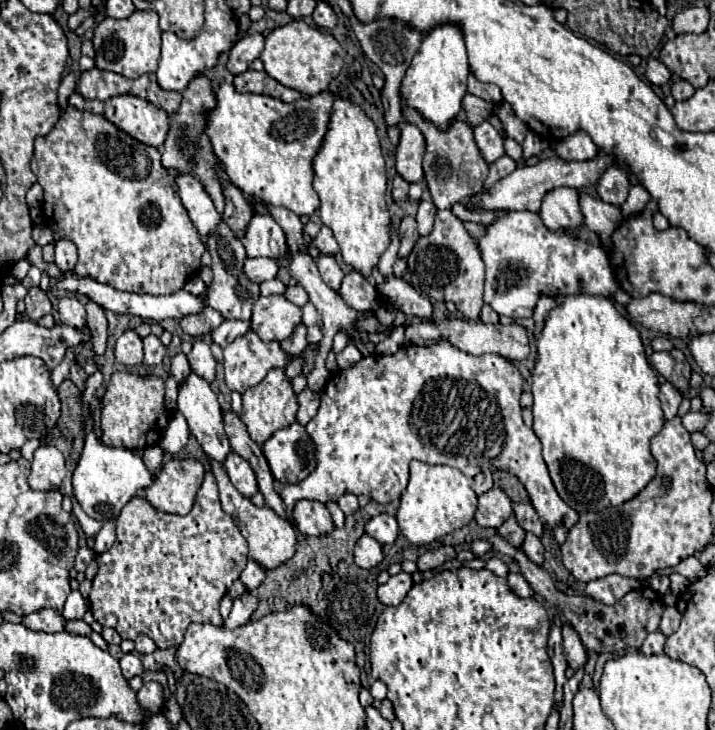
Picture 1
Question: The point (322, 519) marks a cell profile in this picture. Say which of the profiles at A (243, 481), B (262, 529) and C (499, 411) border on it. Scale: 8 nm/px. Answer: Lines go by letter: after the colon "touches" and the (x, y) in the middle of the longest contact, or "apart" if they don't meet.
A: apart
B: touches (293, 525)
C: touches (302, 499)

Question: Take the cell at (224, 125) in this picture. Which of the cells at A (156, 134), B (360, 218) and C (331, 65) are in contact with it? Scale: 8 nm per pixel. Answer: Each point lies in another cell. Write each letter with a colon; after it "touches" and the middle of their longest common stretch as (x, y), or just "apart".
A: apart
B: touches (317, 151)
C: touches (316, 93)

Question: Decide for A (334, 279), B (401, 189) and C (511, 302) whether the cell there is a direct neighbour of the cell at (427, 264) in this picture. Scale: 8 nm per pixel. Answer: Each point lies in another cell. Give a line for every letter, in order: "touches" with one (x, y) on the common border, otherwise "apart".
A: apart
B: apart
C: touches (484, 270)

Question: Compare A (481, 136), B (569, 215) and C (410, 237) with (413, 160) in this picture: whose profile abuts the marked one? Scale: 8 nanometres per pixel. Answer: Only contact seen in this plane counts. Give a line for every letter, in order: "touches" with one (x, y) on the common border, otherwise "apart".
A: apart
B: apart
C: apart

